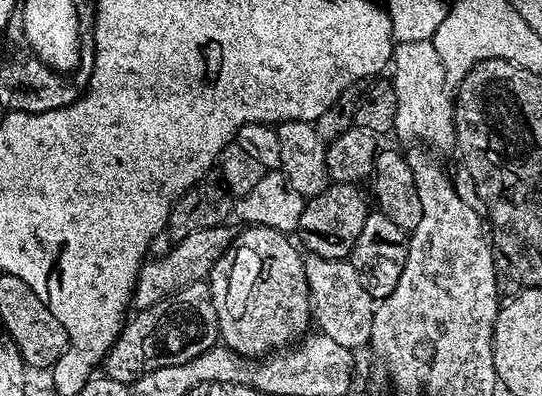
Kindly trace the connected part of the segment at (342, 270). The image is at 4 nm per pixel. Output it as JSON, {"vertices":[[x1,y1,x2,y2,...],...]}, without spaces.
{"vertices":[[309,254,305,258,305,275,309,285,309,305,311,318,316,329,331,336,335,344,354,352,368,347,371,336,371,320,375,309,375,300,363,288,359,272,355,272,352,261,343,258,320,258]]}

